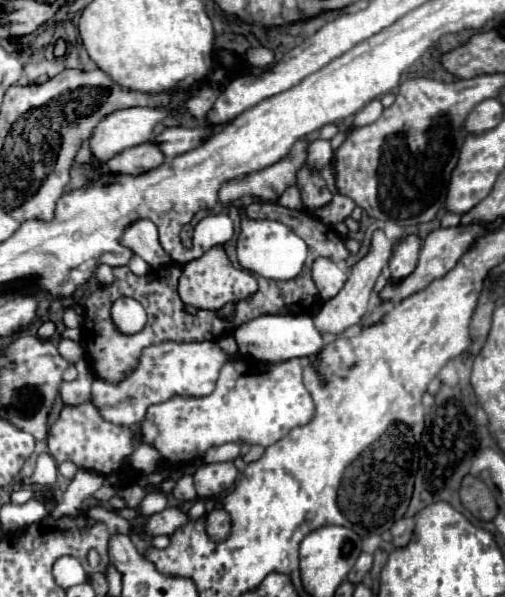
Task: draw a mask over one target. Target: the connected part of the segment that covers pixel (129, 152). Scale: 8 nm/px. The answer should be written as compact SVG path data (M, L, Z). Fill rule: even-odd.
M143 143L131 149L125 149L123 153L115 155L107 161L109 171L119 175L141 175L155 167L159 167L165 161L163 153L153 143Z

